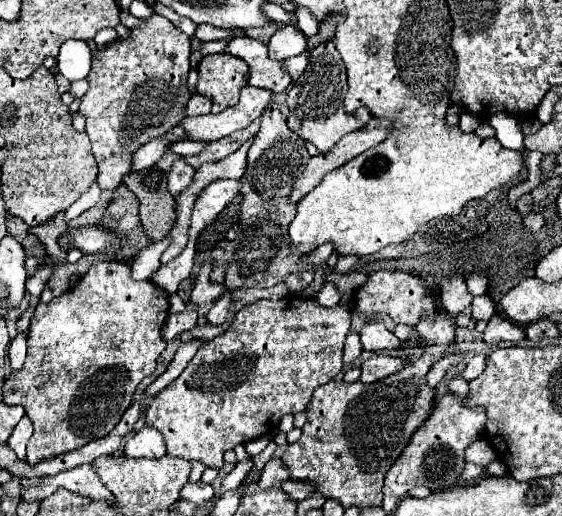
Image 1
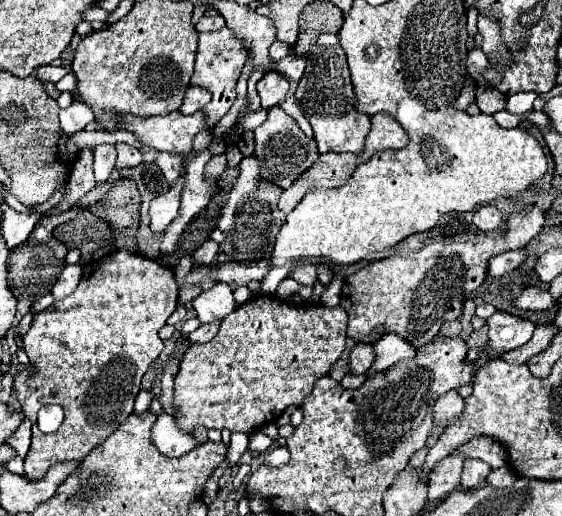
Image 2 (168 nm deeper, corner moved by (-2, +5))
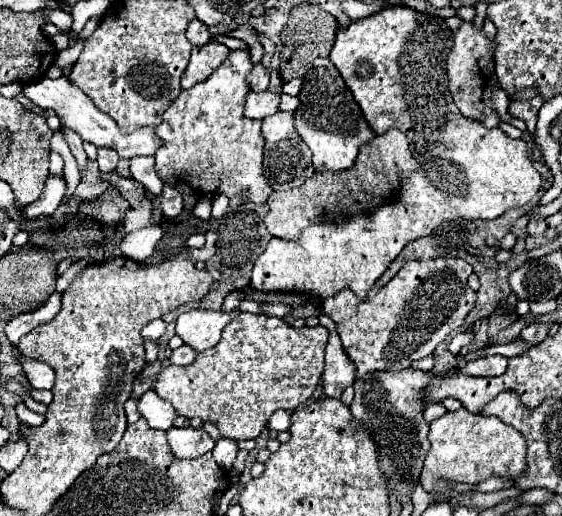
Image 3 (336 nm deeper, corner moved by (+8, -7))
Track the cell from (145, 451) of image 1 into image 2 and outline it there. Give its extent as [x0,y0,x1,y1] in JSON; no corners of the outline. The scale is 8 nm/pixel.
[152,414,200,456]

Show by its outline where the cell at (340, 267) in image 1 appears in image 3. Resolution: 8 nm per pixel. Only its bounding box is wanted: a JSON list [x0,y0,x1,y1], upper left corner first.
[318,314,356,398]

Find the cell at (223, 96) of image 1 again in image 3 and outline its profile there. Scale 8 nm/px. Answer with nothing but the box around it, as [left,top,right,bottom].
[182,40,230,88]

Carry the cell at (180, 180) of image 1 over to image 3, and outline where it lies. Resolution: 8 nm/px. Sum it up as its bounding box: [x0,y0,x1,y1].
[130,156,164,196]

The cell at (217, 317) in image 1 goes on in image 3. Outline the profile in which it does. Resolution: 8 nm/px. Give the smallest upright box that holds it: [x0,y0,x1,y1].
[170,344,196,366]

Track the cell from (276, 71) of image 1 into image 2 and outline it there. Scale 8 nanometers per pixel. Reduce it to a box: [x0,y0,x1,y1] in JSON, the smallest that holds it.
[258,72,290,110]

